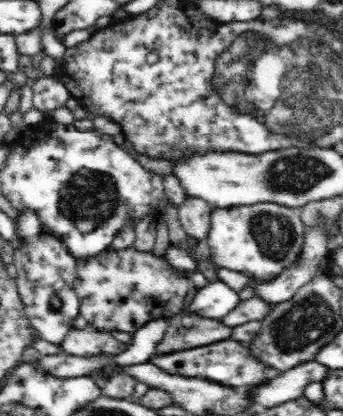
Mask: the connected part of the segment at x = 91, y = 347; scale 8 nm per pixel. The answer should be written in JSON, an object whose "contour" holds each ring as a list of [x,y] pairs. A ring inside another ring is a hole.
{"contour":[[[73,326],[60,346],[70,355],[87,357],[100,353],[115,356],[124,352],[128,344],[114,338],[110,329],[96,329],[94,326],[78,329]]]}

